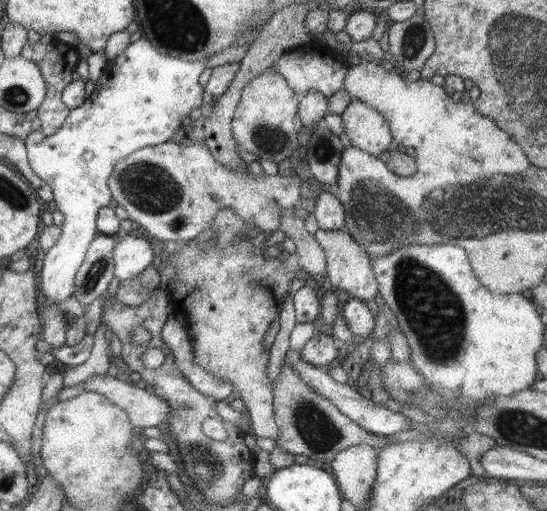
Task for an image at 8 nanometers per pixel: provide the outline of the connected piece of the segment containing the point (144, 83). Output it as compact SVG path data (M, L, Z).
M141 37L129 43L120 55L106 62L101 76L90 85L83 104L68 111L63 124L53 135L43 136L39 130L31 130L27 138L23 139L30 168L51 188L52 202L63 215L60 237L40 255L38 287L45 301L49 299L57 305L71 297L75 272L81 265L91 240L98 235L95 223L97 211L101 207L112 205L107 179L113 165L141 147L169 142L169 137L182 127L181 119L188 115L191 109L201 106L202 100L206 99L204 89L199 86L197 79L209 58L207 56L200 60L187 61L161 55Z

